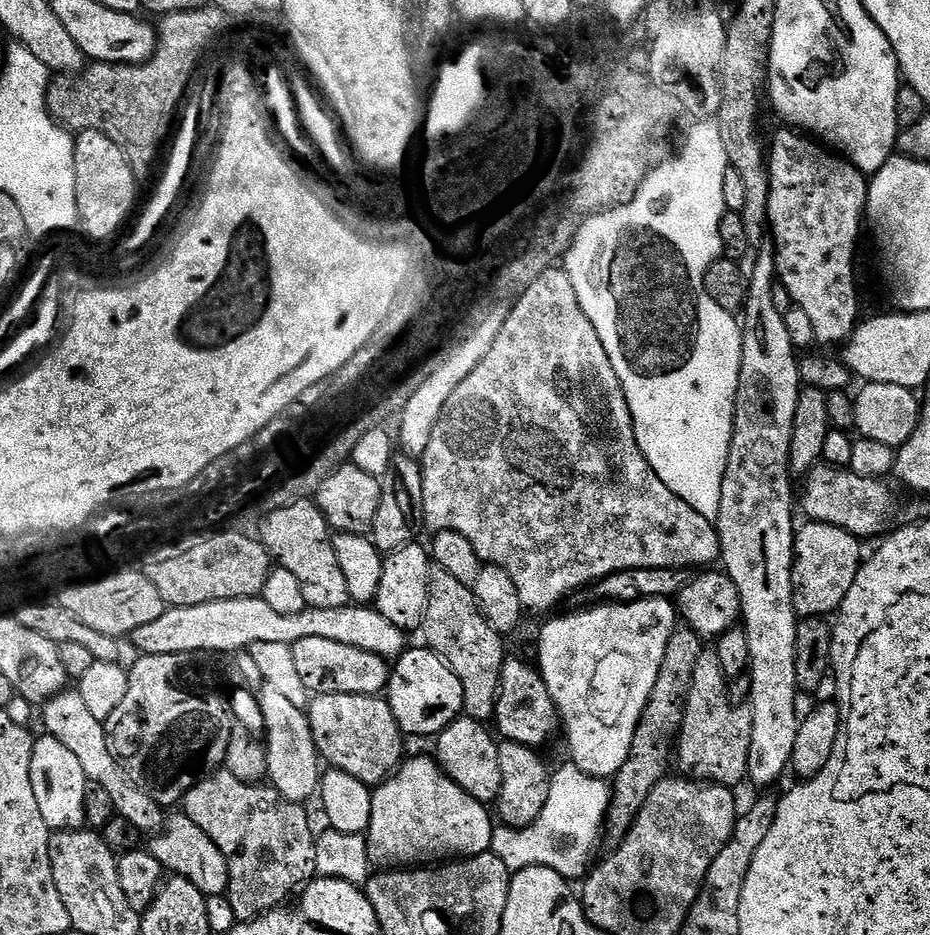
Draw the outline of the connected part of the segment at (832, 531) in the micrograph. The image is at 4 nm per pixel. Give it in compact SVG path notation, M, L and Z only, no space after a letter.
M815 522L805 523L805 528L802 527L796 533L796 554L792 558L792 601L794 602L794 610L797 617L803 618L806 616L823 616L831 617L833 614L839 613L842 602L846 598L846 594L850 594L850 586L854 586L856 575L860 572L862 563L862 555L860 556L861 541L854 534L850 534L846 530L842 530L838 526L830 526L829 524L818 524Z

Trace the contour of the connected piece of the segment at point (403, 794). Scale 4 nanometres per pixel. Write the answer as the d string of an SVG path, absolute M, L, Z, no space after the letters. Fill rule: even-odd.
M431 755L416 756L405 759L400 767L379 785L372 794L372 817L370 818L370 826L368 827L366 837L368 841L369 862L380 870L404 870L409 866L415 865L417 862L444 862L449 858L467 858L469 856L481 856L483 852L489 851L492 847L492 834L494 831L494 823L488 817L489 809L476 801L470 794L466 794L466 790L462 790L457 786L455 780L440 767L439 763Z

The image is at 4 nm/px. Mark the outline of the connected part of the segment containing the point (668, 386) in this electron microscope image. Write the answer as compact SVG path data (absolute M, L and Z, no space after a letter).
M700 122L697 124L700 125L689 134L684 149L673 160L664 160L656 165L642 182L632 200L596 212L585 219L572 242L571 251L563 257L562 267L568 273L570 282L574 282L574 294L578 294L578 302L586 318L590 318L594 330L598 330L598 338L602 338L602 346L610 358L610 366L614 366L614 374L618 374L622 382L622 390L630 406L630 414L642 454L647 456L658 478L662 478L662 482L666 482L666 486L670 486L670 490L678 494L678 498L682 498L691 508L698 510L702 518L714 522L718 518L718 510L722 502L722 480L728 469L728 455L732 446L732 431L736 421L736 395L742 366L744 333L741 321L733 313L722 310L722 306L718 306L718 302L714 302L714 298L706 294L704 285L706 270L710 270L712 263L721 259L724 252L724 243L720 237L720 223L726 211L722 198L722 178L726 178L729 162L726 149L722 144L722 130L719 123Z

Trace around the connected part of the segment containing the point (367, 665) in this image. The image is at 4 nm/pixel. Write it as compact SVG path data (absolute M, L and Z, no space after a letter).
M302 638L302 642L291 645L291 650L294 666L302 682L306 682L309 693L341 692L355 696L379 696L388 687L389 661L358 646L330 642L330 638Z

